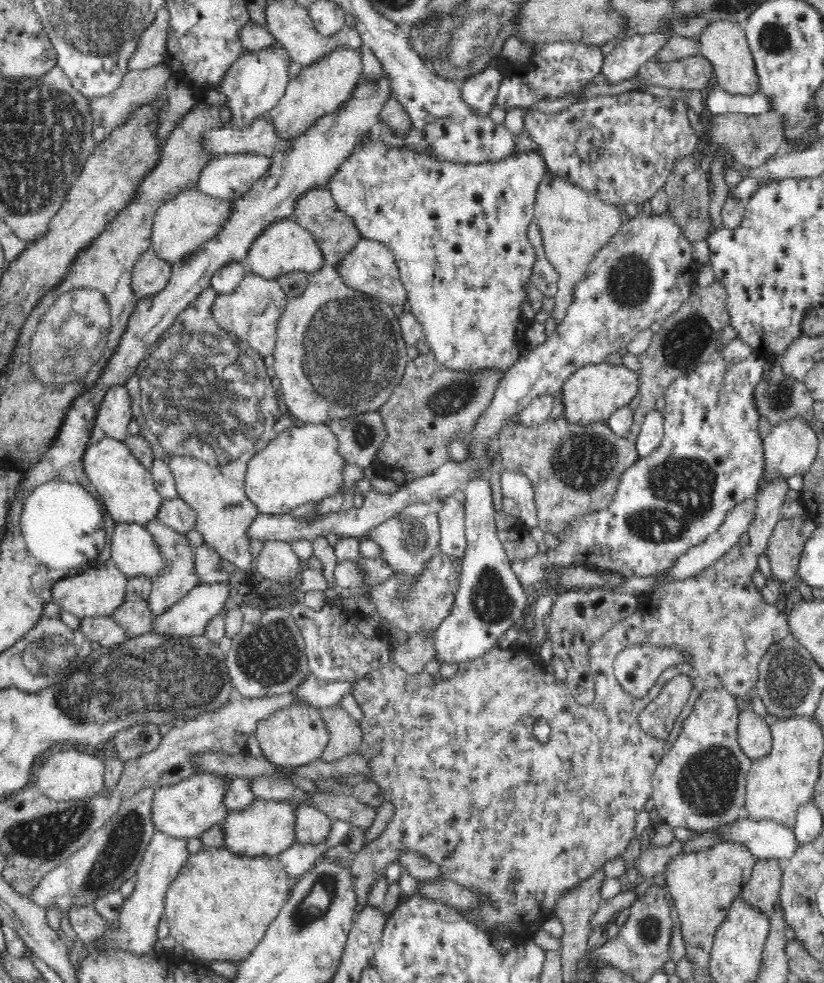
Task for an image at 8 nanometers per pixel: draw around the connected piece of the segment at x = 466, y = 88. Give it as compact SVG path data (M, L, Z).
M487 67L482 72L472 74L464 82L460 82L462 102L469 106L469 110L473 114L476 116L490 116L500 77L501 72Z

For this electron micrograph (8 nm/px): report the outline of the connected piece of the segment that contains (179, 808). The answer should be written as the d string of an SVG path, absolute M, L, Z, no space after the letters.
M196 773L170 786L157 787L151 806L152 824L156 831L172 838L198 838L212 826L219 826L226 818L223 792L229 778Z

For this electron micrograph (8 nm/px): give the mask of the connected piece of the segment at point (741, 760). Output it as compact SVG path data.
M711 687L700 694L693 704L692 712L685 718L678 738L672 748L660 759L658 768L652 776L655 809L663 823L674 828L683 828L695 835L716 831L720 826L730 825L746 813L747 777L753 762L739 744L738 716L740 716L738 698L724 687Z

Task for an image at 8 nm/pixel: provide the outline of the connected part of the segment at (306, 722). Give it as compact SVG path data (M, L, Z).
M304 702L278 707L265 719L259 720L254 731L266 760L280 768L304 767L319 760L329 742L328 727L321 711Z

